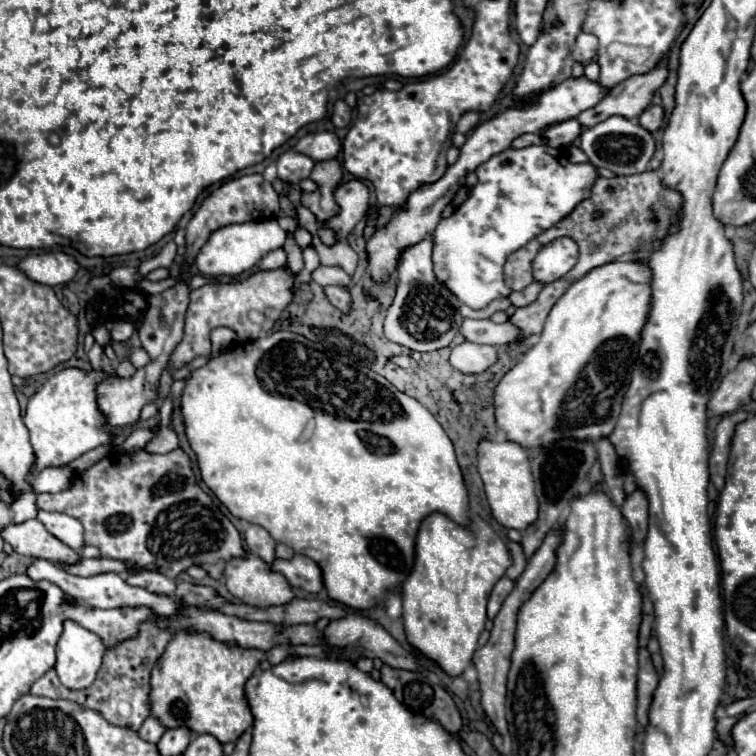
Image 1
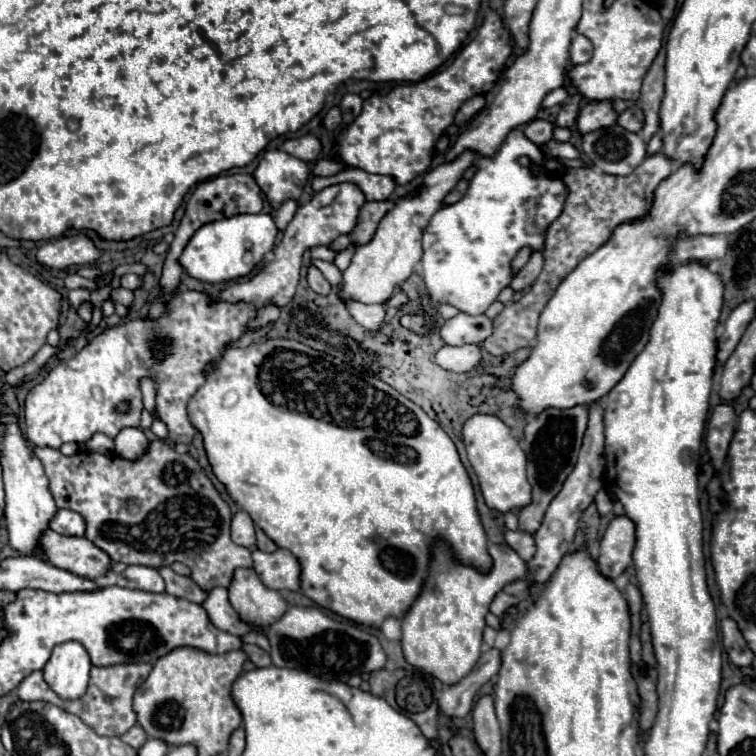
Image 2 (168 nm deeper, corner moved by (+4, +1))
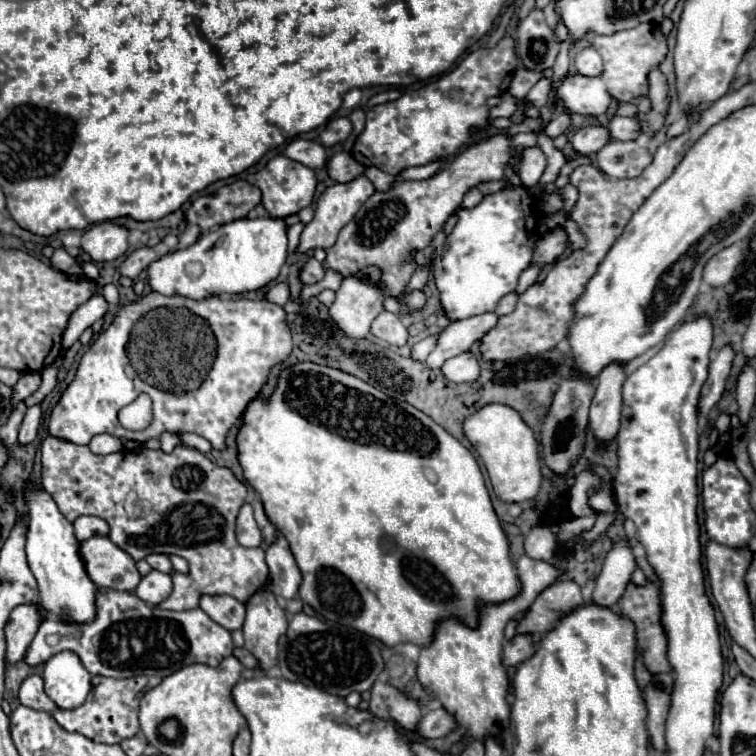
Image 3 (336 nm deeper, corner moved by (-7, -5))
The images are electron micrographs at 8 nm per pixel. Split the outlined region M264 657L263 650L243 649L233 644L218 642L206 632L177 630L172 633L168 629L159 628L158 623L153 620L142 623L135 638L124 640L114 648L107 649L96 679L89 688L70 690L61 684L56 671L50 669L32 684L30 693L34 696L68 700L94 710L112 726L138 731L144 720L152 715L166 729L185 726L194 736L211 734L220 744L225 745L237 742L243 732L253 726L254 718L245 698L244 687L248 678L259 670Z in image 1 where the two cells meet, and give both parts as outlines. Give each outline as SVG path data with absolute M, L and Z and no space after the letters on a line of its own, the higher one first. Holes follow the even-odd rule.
M155 620L142 623L135 638L124 640L114 648L107 649L96 679L89 688L70 690L61 684L56 671L50 669L32 684L30 693L34 696L74 702L99 713L101 718L112 726L138 731L144 720L151 715L149 693L152 668L156 661L159 661L172 636L172 631L159 628Z
M175 631L151 671L151 715L166 729L185 726L194 736L211 734L222 745L237 742L254 723L244 687L264 657L263 650L218 642L206 632Z

